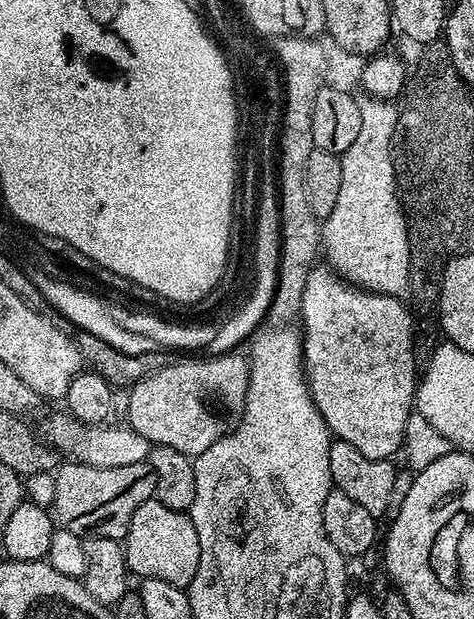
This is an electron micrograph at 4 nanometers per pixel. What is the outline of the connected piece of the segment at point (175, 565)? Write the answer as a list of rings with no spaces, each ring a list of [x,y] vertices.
[[[156,498],[144,501],[144,505],[132,513],[124,548],[129,574],[142,575],[144,579],[168,581],[168,585],[183,589],[189,588],[200,565],[200,537],[196,537],[196,529],[189,514],[168,509],[168,505]]]

